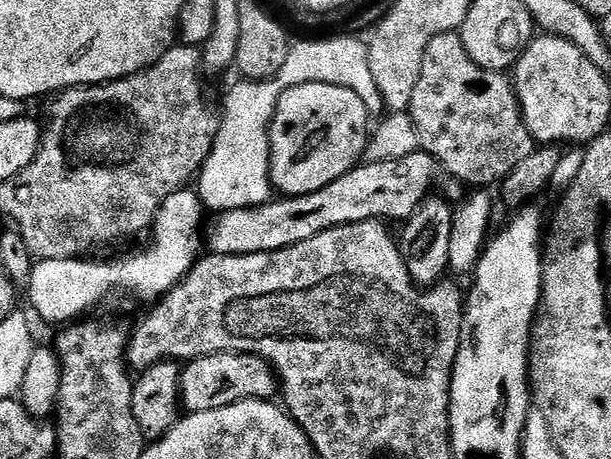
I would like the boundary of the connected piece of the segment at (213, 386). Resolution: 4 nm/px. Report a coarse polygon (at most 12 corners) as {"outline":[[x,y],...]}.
{"outline":[[216,353],[181,371],[186,414],[268,401],[279,382],[262,357]]}

